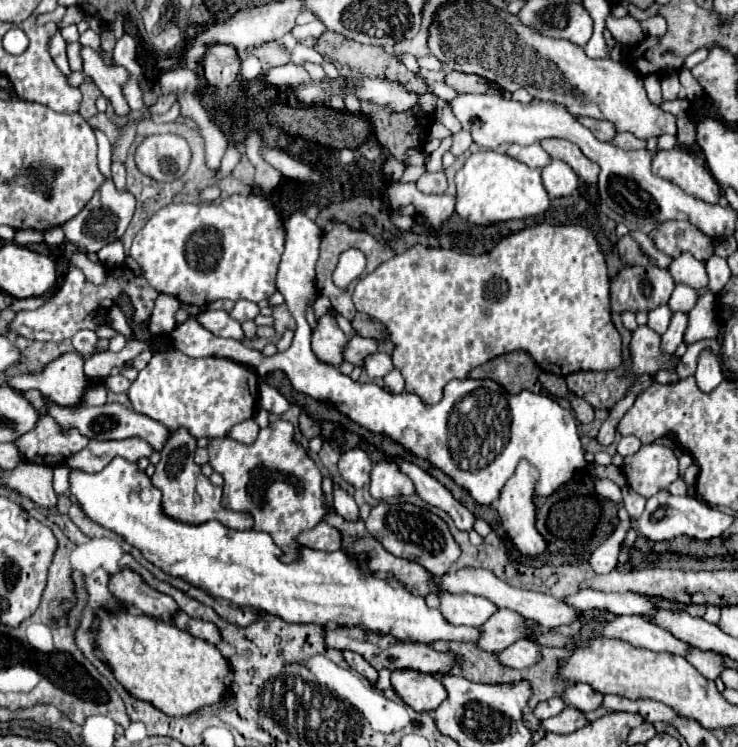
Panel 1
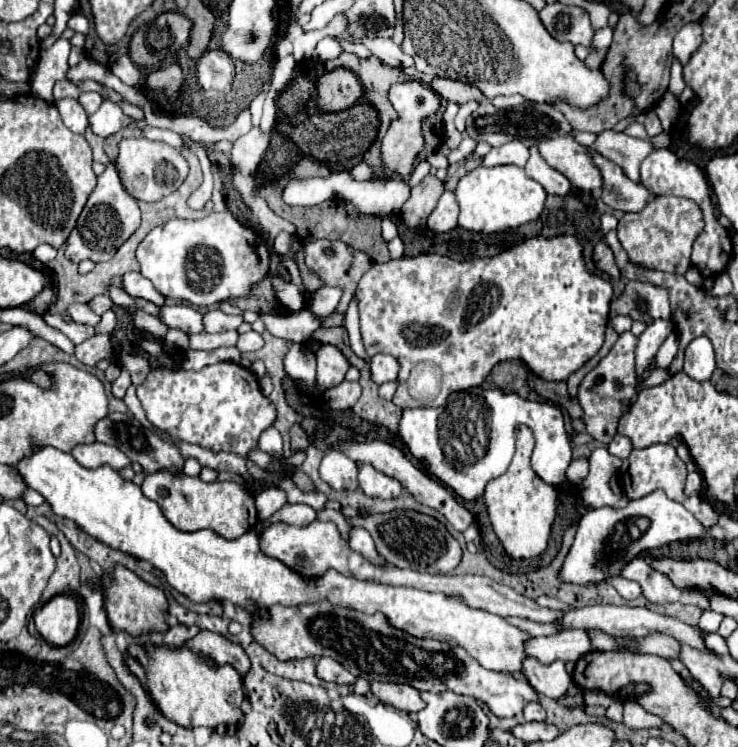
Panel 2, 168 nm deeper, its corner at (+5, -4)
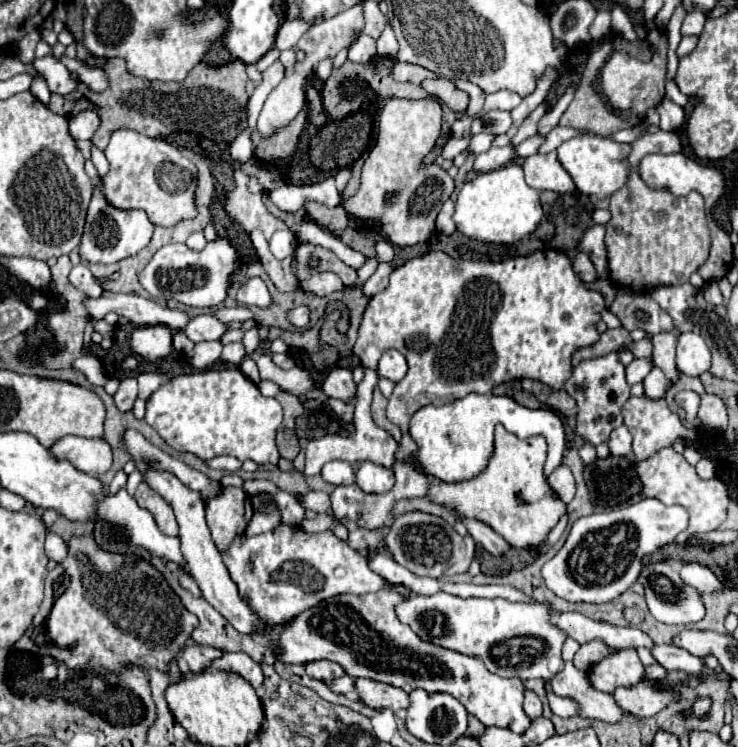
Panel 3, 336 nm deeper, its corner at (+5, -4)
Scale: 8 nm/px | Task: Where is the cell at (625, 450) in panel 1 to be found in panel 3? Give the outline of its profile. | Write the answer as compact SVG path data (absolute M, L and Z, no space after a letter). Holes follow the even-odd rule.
M619 426L611 432L609 450L615 456L631 456L631 434L629 434L627 426Z

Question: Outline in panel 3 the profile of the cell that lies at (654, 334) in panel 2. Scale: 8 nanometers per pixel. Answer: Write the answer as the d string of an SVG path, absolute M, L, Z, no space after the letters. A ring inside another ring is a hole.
M635 358L635 360L627 366L627 382L629 382L629 384L643 382L643 378L651 372L651 368L653 368L653 360L651 360L651 358Z

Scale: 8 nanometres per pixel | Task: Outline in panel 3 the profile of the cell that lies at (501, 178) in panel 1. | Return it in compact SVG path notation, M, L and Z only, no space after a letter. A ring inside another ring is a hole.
M507 164L499 170L477 174L473 180L465 182L457 196L453 214L459 232L491 244L509 244L523 236L529 236L537 228L541 218L543 208L539 190L525 184L523 168L519 164Z

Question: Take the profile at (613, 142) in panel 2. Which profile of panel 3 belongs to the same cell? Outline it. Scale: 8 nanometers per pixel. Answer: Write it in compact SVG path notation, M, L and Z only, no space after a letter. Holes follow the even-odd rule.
M657 130L643 134L631 144L627 164L631 168L627 184L611 196L611 220L607 222L605 244L609 252L611 280L615 286L629 288L633 292L645 292L659 284L685 284L689 276L707 260L711 238L705 220L703 198L697 192L677 198L665 190L649 190L637 172L643 156L659 152L677 153L681 140L675 132Z

